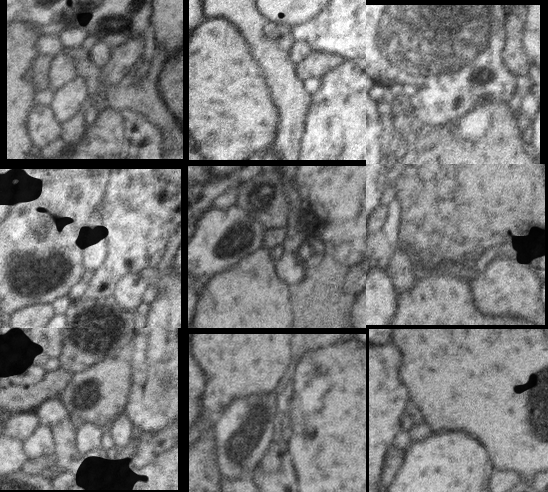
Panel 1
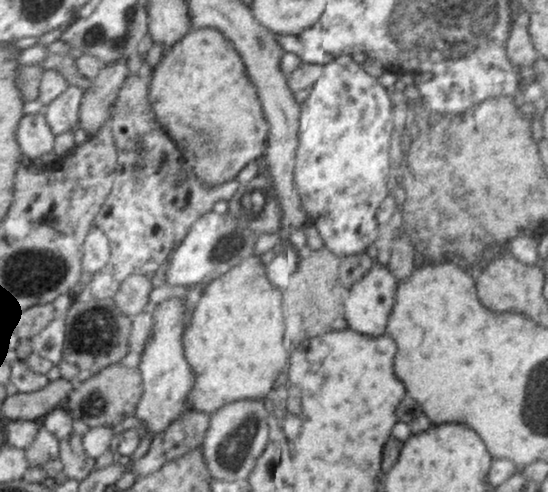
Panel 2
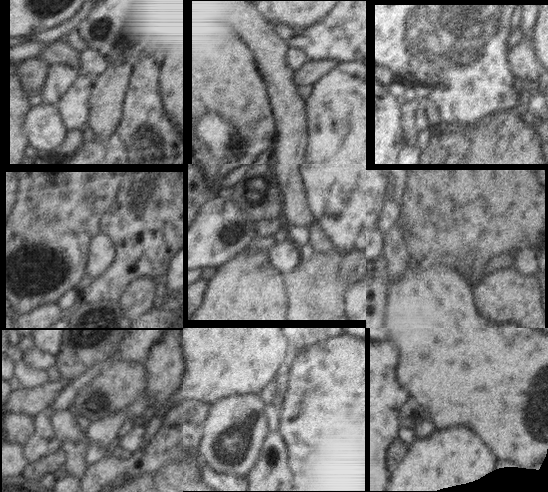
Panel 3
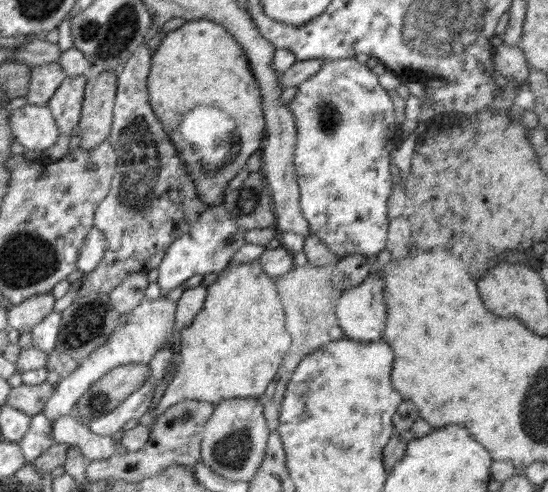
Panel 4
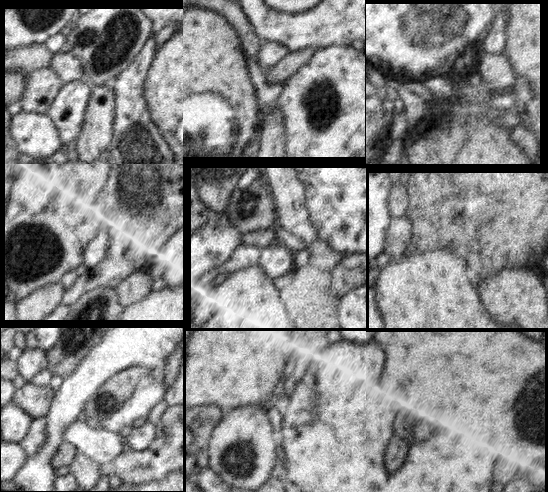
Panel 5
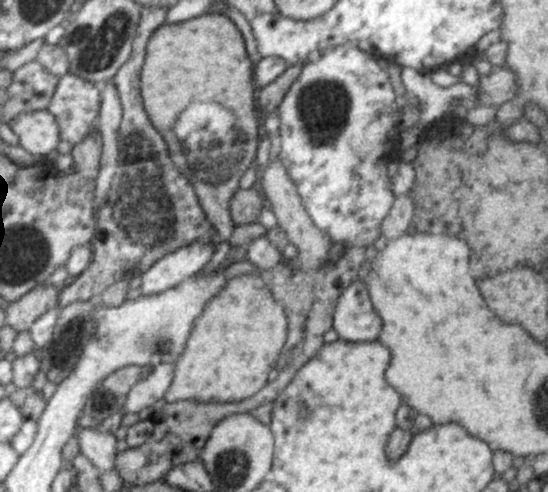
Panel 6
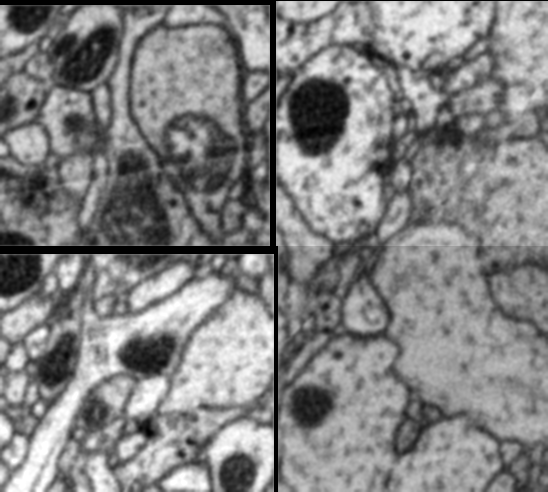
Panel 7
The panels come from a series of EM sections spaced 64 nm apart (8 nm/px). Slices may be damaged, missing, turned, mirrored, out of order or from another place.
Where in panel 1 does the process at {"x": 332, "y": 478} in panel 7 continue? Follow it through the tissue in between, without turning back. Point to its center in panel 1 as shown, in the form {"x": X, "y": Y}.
{"x": 349, "y": 407}

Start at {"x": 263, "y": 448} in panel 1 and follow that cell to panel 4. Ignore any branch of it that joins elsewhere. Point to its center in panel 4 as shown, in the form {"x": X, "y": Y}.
{"x": 235, "y": 438}

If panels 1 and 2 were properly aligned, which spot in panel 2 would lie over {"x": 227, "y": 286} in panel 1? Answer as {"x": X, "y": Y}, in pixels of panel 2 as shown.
{"x": 222, "y": 290}

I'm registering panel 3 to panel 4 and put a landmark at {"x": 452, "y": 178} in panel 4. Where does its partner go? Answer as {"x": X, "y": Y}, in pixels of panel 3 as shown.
{"x": 449, "y": 183}

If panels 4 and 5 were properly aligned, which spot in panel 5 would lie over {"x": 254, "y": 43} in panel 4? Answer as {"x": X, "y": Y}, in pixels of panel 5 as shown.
{"x": 249, "y": 33}

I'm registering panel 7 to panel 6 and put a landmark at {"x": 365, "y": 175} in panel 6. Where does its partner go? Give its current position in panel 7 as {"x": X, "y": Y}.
{"x": 361, "y": 181}

